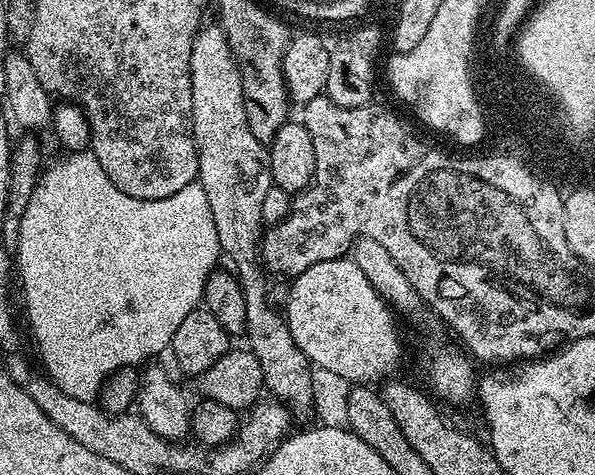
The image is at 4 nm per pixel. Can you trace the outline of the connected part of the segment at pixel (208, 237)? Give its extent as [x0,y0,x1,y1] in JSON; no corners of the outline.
[16,150,220,402]

